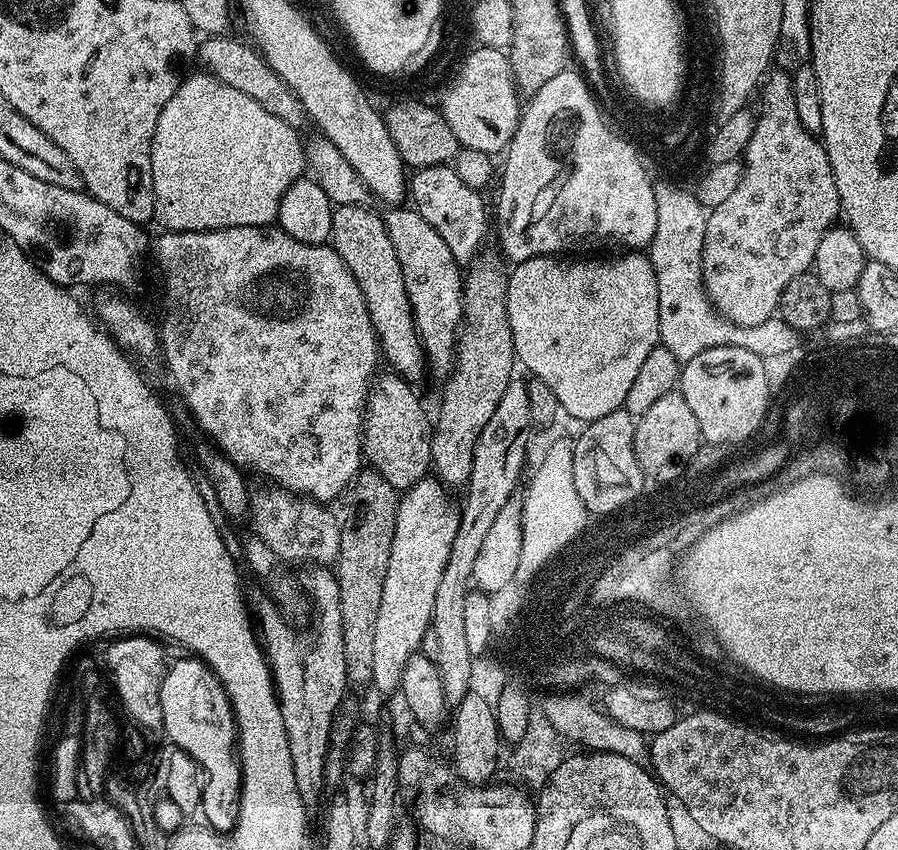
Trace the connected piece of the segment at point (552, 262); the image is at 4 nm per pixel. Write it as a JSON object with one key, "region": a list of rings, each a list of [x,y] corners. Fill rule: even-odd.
{"region":[[[628,250],[623,254],[616,254],[613,260],[572,260],[576,258],[557,258],[551,256],[535,256],[529,260],[519,261],[516,269],[508,272],[508,317],[510,318],[510,334],[514,338],[514,350],[516,359],[529,373],[529,377],[546,382],[550,390],[558,398],[561,409],[568,408],[600,408],[596,410],[611,410],[623,408],[626,402],[626,394],[630,394],[630,385],[642,362],[646,362],[650,350],[654,350],[660,344],[659,336],[659,312],[658,312],[658,280],[655,278],[654,266],[647,255],[636,250]]]}

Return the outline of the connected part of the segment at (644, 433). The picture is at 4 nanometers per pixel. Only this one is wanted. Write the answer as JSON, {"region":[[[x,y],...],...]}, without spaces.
{"region":[[[673,390],[658,398],[658,402],[654,402],[654,406],[650,406],[650,410],[646,410],[646,414],[642,414],[636,421],[634,454],[638,458],[638,466],[649,481],[674,479],[683,468],[685,471],[686,465],[701,445],[698,418],[694,418],[690,406],[686,406],[686,398],[679,391]]]}

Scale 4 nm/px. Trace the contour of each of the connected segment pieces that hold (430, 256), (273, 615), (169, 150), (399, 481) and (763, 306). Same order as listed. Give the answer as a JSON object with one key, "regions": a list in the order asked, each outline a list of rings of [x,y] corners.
{"regions":[[[[388,206],[383,209],[384,225],[390,234],[390,242],[394,242],[394,254],[398,254],[398,262],[402,266],[402,282],[406,282],[406,294],[410,298],[410,306],[414,314],[414,322],[418,330],[420,344],[424,348],[426,368],[429,373],[447,377],[452,371],[456,358],[456,341],[460,335],[460,325],[464,323],[464,282],[462,266],[450,254],[450,246],[442,242],[438,230],[422,218],[412,206]]],[[[312,566],[307,569],[308,572],[304,576],[304,586],[302,582],[302,588],[308,591],[308,596],[312,599],[312,604],[317,608],[316,612],[316,625],[312,628],[312,633],[308,632],[295,632],[290,625],[284,621],[284,616],[271,604],[268,600],[260,600],[254,604],[254,620],[258,625],[258,636],[262,641],[262,647],[264,649],[265,656],[268,657],[268,669],[272,671],[272,683],[276,686],[276,701],[280,703],[280,709],[282,710],[282,724],[286,726],[286,738],[290,742],[290,760],[294,762],[294,784],[298,786],[298,794],[302,798],[302,802],[306,806],[313,806],[320,800],[320,795],[326,792],[324,784],[324,771],[326,770],[326,758],[329,747],[329,740],[331,738],[331,730],[333,721],[338,716],[338,710],[336,707],[344,700],[344,695],[350,692],[349,683],[346,674],[346,654],[343,653],[343,630],[342,630],[342,619],[339,614],[339,584],[336,581],[335,571],[329,570],[324,566]]],[[[199,74],[200,76],[192,76],[189,80],[181,79],[176,86],[174,98],[170,98],[170,102],[166,102],[166,106],[162,110],[162,114],[158,118],[158,126],[154,130],[154,138],[152,139],[152,177],[154,178],[154,194],[156,195],[156,215],[159,223],[164,223],[164,226],[174,226],[178,232],[209,232],[210,230],[218,230],[219,228],[229,228],[230,226],[268,226],[276,220],[276,215],[280,209],[280,204],[284,200],[284,195],[289,192],[297,183],[296,180],[300,175],[305,175],[306,161],[304,159],[304,145],[302,136],[297,129],[292,128],[286,122],[282,122],[278,118],[274,118],[274,114],[270,114],[270,110],[266,110],[258,102],[254,102],[254,98],[246,98],[246,94],[241,94],[240,91],[234,90],[234,86],[224,84],[223,80],[217,80],[211,74]]],[[[381,375],[368,393],[368,407],[364,414],[364,456],[367,463],[375,468],[390,486],[397,490],[407,490],[425,479],[432,468],[434,424],[430,416],[424,413],[423,402],[408,385],[411,383],[396,384],[397,377],[387,375]]],[[[779,70],[769,71],[768,75],[762,81],[762,87],[758,92],[758,100],[760,96],[760,116],[755,117],[752,133],[748,139],[747,146],[744,147],[742,153],[742,161],[744,160],[744,173],[740,176],[740,181],[736,184],[736,189],[725,195],[722,206],[711,209],[707,213],[705,244],[702,246],[701,252],[701,274],[703,276],[703,286],[710,304],[732,324],[739,327],[757,326],[759,323],[766,322],[767,319],[775,317],[778,312],[779,300],[782,298],[783,290],[791,279],[802,275],[809,271],[814,265],[814,254],[818,254],[818,242],[822,242],[822,238],[837,223],[836,219],[841,219],[842,209],[840,206],[840,195],[838,194],[838,186],[834,178],[834,170],[832,163],[828,157],[828,150],[823,143],[813,133],[808,132],[802,122],[799,121],[798,112],[795,110],[794,90],[792,89],[792,76],[787,71]]]]}

